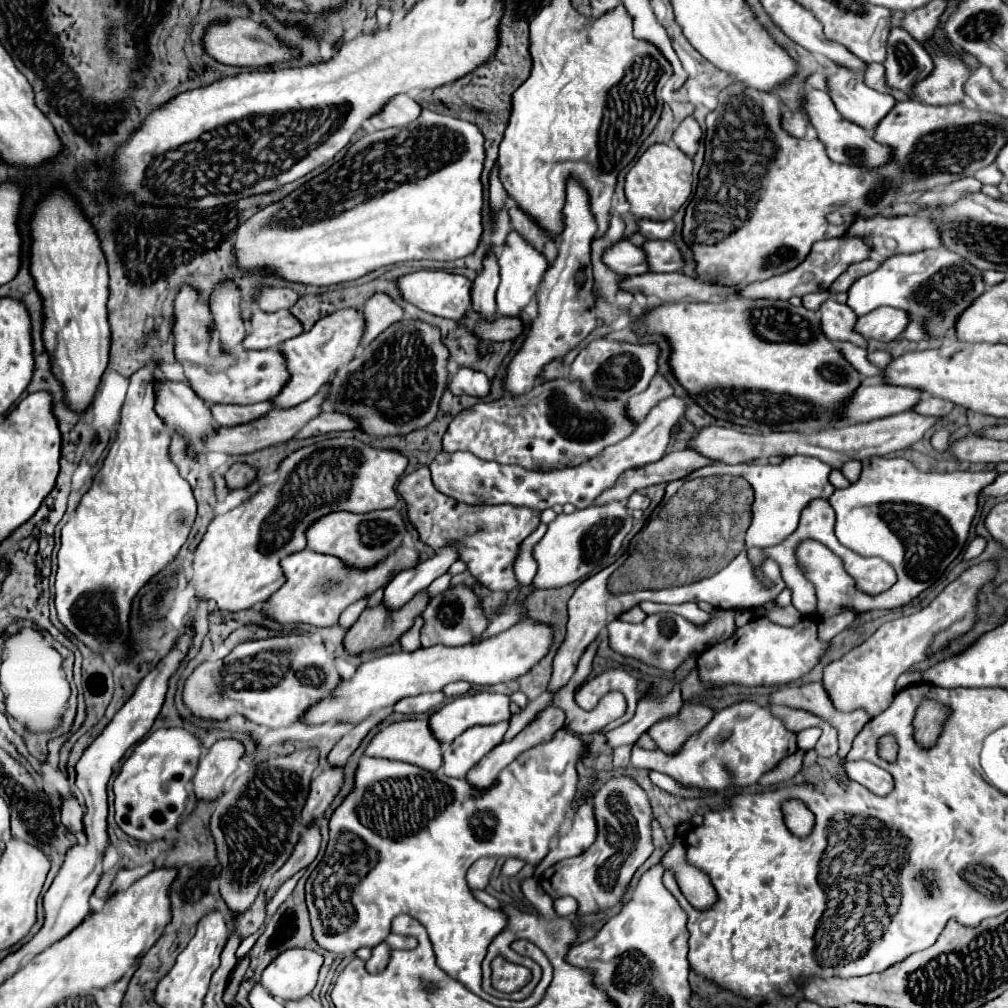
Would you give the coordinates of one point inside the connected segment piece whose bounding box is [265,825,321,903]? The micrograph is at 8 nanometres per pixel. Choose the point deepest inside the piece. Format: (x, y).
(307, 849)

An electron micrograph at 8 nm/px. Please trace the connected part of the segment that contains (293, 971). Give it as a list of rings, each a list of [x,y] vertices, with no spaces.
[[[293,947],[279,953],[261,973],[261,983],[279,999],[297,999],[311,993],[317,983],[323,955]]]

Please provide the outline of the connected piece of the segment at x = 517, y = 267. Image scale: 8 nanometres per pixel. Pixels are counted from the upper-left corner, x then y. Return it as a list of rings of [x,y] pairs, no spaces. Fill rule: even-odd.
[[[509,233],[507,243],[503,245],[499,253],[499,267],[501,267],[501,285],[497,289],[497,313],[501,317],[519,317],[519,313],[525,309],[525,305],[535,297],[535,291],[543,279],[545,269],[545,259],[531,249],[531,245],[525,245],[517,233]]]

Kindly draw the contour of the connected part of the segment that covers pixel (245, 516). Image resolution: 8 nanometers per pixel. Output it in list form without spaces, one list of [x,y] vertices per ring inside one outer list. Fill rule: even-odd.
[[[325,439],[315,445],[307,445],[291,453],[279,471],[279,479],[271,485],[261,487],[249,501],[239,507],[217,515],[203,535],[203,541],[193,553],[193,575],[189,583],[195,587],[195,595],[201,601],[215,601],[223,611],[241,611],[257,603],[267,601],[283,583],[285,575],[281,573],[279,561],[295,551],[305,549],[305,529],[321,515],[345,509],[351,513],[369,513],[375,509],[395,507],[399,497],[395,495],[395,485],[407,467],[401,453],[373,449],[357,439]]]

